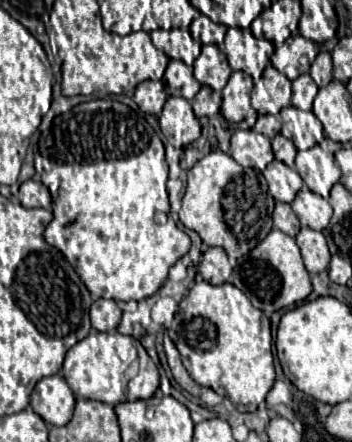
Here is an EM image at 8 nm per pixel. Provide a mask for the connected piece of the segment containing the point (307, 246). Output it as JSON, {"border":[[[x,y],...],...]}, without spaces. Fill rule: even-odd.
{"border":[[[301,228],[301,232],[297,234],[297,246],[301,250],[305,268],[309,274],[319,274],[325,272],[329,268],[329,248],[327,248],[327,240],[323,236],[323,232],[311,230],[311,228]]]}

